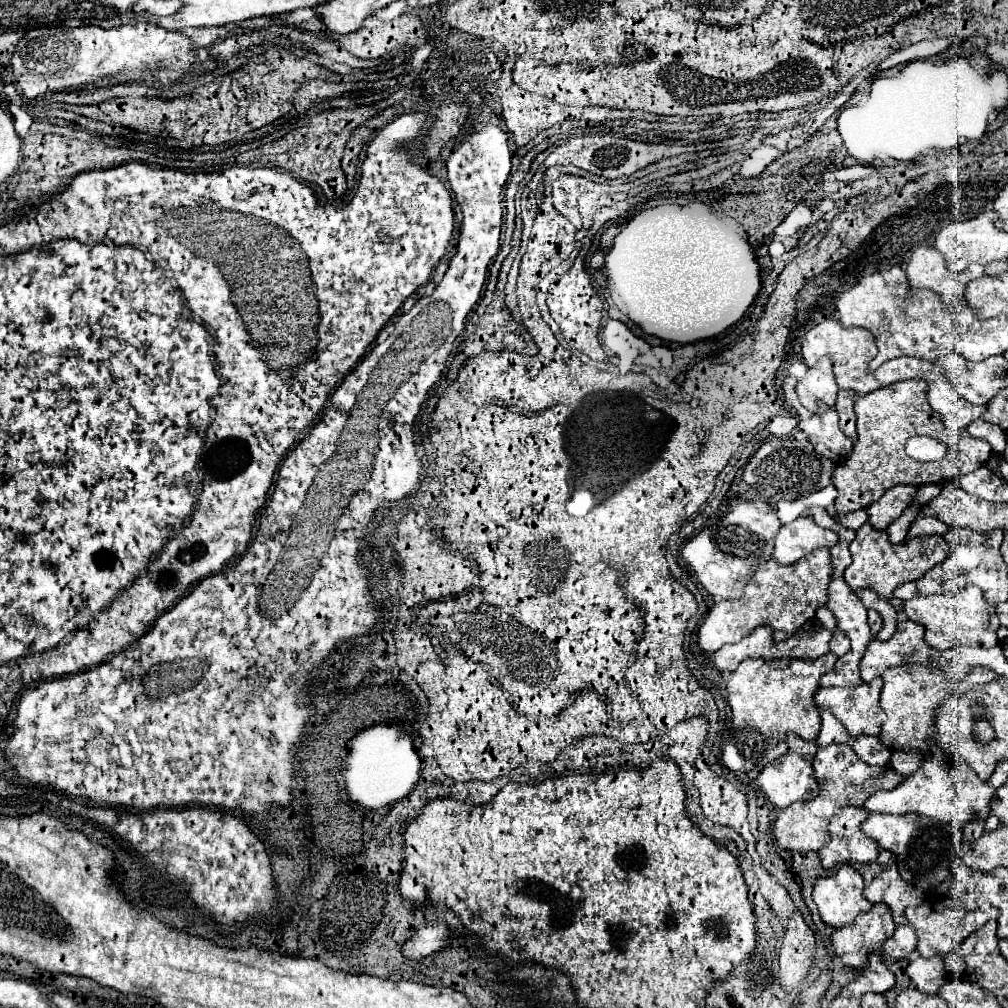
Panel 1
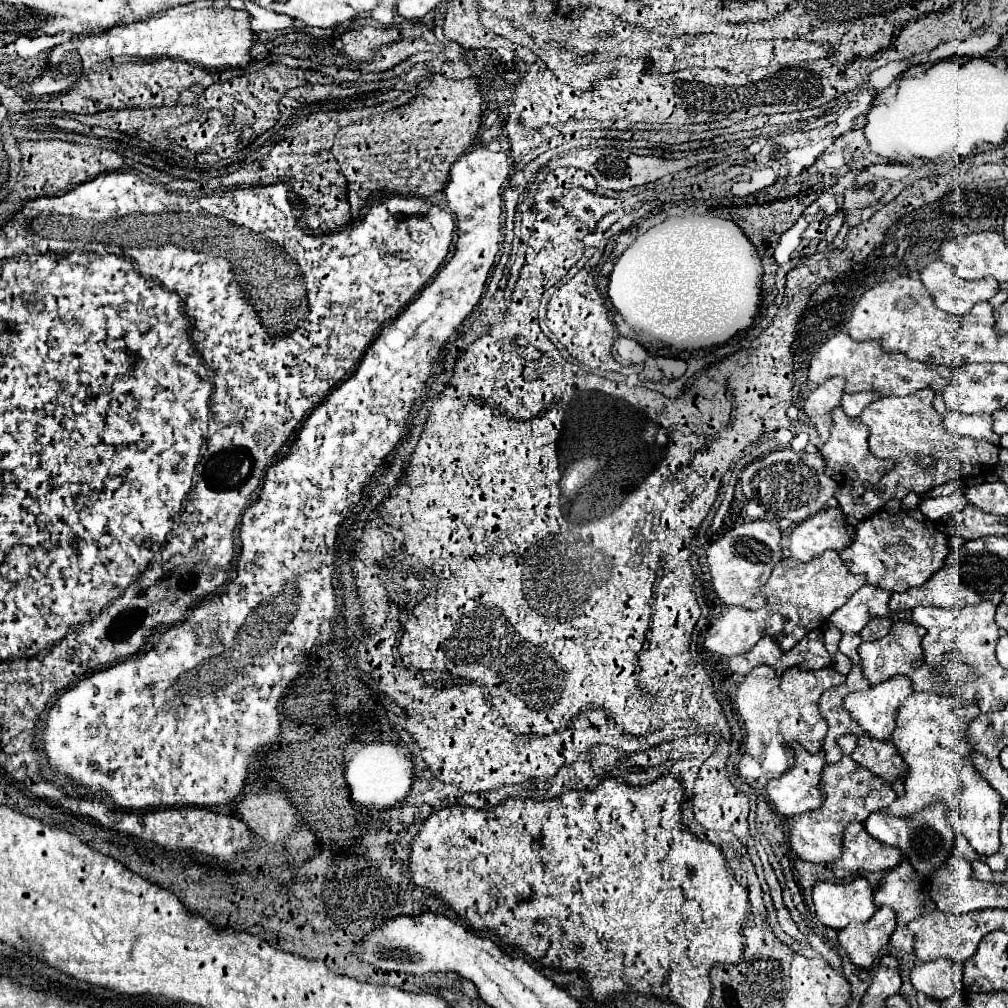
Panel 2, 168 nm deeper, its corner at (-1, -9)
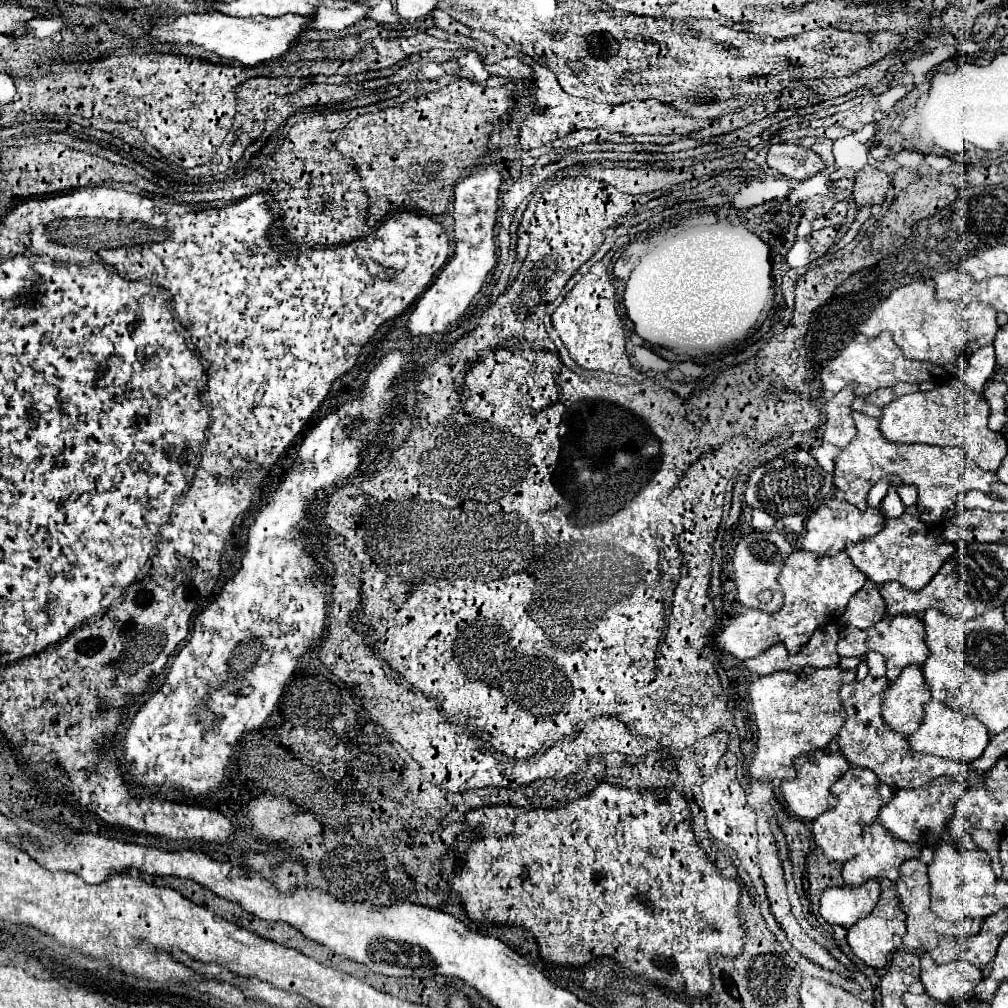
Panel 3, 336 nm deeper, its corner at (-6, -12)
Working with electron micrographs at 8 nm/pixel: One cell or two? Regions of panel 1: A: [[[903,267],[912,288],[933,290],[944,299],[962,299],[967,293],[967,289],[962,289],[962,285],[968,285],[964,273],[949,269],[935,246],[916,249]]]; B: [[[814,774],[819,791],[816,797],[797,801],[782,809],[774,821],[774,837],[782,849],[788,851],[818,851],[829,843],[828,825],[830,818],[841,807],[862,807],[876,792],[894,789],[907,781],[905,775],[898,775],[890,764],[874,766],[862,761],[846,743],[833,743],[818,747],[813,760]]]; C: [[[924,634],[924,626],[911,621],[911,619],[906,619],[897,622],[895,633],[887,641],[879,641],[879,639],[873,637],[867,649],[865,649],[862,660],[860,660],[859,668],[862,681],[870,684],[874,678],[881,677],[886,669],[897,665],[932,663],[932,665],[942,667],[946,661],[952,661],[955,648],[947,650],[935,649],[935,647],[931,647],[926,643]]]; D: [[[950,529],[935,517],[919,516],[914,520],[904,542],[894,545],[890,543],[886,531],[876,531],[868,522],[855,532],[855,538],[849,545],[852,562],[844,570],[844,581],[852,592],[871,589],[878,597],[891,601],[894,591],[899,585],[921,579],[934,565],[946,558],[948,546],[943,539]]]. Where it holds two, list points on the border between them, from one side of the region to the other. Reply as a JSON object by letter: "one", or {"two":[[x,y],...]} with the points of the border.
{"A":"one","B":"one","C":"one","D":{"two":[[942,536],[938,533],[919,534],[904,542]]}}

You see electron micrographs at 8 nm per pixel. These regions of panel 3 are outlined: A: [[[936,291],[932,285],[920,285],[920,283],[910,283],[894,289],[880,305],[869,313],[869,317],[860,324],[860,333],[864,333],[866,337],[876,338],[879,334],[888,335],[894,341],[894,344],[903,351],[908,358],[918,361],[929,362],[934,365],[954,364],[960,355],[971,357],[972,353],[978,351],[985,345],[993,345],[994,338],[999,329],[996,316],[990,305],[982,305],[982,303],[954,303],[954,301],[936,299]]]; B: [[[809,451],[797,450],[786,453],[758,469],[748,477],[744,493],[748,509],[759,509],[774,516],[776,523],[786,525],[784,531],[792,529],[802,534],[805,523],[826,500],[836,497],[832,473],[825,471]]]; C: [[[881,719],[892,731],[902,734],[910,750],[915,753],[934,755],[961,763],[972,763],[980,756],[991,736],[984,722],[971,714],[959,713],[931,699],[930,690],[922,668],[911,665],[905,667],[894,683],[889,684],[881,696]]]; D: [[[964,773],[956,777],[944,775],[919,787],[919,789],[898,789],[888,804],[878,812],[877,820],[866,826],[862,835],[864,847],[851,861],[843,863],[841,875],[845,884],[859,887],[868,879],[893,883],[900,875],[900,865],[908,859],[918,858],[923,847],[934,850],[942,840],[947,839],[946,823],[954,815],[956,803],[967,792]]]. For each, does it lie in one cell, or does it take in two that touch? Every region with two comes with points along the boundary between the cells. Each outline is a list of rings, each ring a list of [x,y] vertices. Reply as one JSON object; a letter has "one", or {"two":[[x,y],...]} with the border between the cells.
{"A":"one","B":"one","C":{"two":[[930,699],[922,706],[923,716],[919,725],[905,738]]},"D":{"two":[[876,820],[895,838],[914,842],[921,848]]}}

